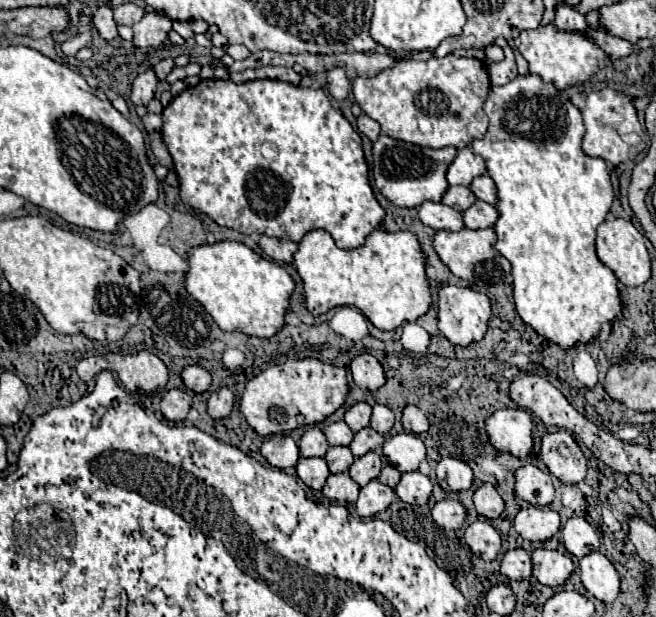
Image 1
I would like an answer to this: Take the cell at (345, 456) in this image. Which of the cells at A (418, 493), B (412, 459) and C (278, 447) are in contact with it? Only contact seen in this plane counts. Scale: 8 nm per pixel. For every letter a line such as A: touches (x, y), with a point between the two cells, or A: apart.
A: apart
B: apart
C: apart

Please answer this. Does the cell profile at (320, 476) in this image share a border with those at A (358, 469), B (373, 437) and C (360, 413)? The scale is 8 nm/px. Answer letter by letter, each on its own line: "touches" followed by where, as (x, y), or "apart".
A: apart
B: apart
C: apart

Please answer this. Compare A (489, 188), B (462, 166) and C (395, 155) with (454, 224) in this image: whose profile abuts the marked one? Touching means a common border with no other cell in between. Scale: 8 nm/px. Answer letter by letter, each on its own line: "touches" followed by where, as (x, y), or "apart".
A: apart
B: apart
C: touches (428, 200)

